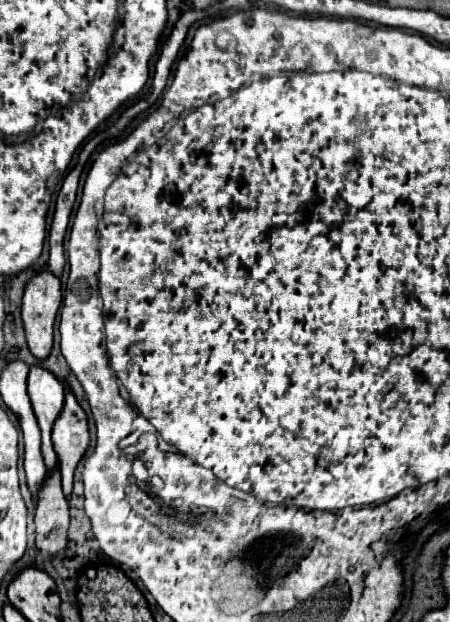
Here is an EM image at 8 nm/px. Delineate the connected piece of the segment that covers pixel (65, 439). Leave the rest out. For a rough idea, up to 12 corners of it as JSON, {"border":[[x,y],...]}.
{"border":[[70,385],[64,409],[52,425],[62,471],[62,489],[72,493],[72,477],[88,449],[86,413]]}

